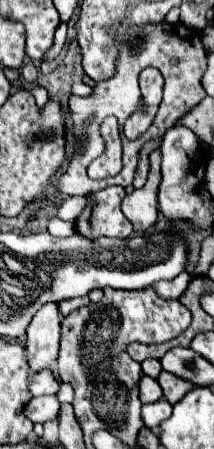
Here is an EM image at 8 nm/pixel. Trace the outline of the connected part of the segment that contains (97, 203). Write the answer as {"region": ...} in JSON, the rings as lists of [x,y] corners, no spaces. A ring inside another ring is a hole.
{"region":[[[105,188],[87,196],[87,210],[83,222],[77,222],[77,232],[85,238],[129,238],[133,226],[121,212],[121,200],[125,194],[125,188]]]}

